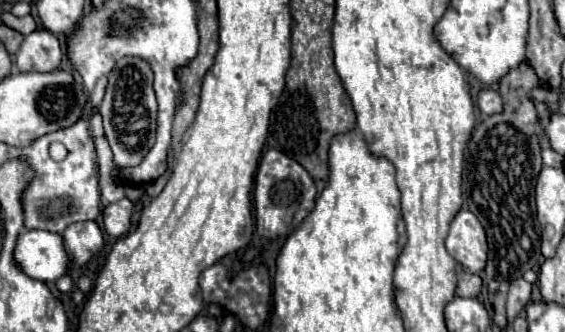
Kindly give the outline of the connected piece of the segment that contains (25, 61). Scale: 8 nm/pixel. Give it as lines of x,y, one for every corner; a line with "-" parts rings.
38,28
28,34
16,54
16,64
20,72
54,72
62,60
62,50
58,38

